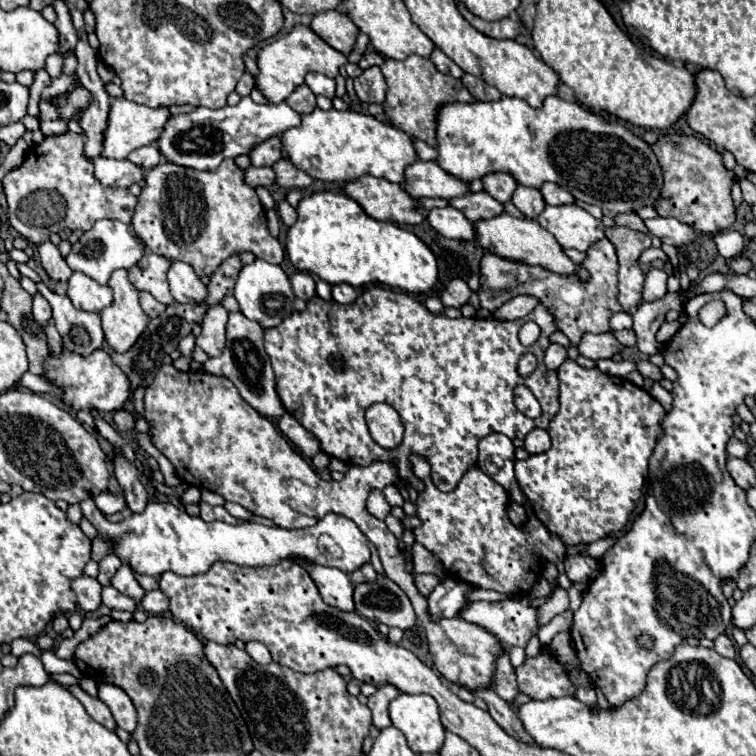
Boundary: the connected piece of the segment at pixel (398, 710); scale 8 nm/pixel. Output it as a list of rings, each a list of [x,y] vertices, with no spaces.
[[[400,693],[390,703],[392,725],[398,727],[414,753],[438,753],[444,745],[444,725],[430,695]]]

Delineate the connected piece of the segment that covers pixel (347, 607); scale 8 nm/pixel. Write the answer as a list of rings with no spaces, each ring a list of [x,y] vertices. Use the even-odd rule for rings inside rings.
[[[298,561],[298,563],[310,573],[324,603],[328,603],[340,611],[354,611],[354,599],[352,599],[354,585],[344,571],[334,569],[334,567],[306,563],[306,561]]]

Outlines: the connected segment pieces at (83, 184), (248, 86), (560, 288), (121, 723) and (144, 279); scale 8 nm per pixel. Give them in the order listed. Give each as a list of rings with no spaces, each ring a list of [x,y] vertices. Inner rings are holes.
[[[64,131],[60,135],[48,135],[42,143],[32,147],[24,163],[8,171],[2,179],[8,199],[10,225],[30,243],[44,243],[52,233],[64,229],[90,231],[98,219],[118,219],[126,225],[132,223],[132,211],[136,211],[138,197],[130,189],[104,187],[92,167],[92,159],[84,155],[86,135]]]
[[[244,73],[242,77],[240,77],[240,81],[238,81],[238,85],[236,85],[236,91],[242,95],[242,97],[246,97],[246,95],[250,95],[250,91],[256,87],[256,81],[254,81],[254,77],[252,77],[252,73]]]
[[[600,239],[586,251],[586,261],[582,263],[590,271],[590,279],[582,283],[576,275],[556,275],[544,267],[532,267],[516,261],[502,259],[492,253],[484,253],[480,261],[480,307],[488,311],[496,311],[500,305],[510,301],[514,295],[534,295],[544,303],[556,317],[558,329],[572,341],[574,347],[568,349],[568,357],[576,361],[576,345],[580,343],[584,333],[606,333],[610,331],[610,317],[620,311],[616,301],[616,247],[608,239]],[[572,291],[578,291],[578,299],[572,297]]]
[[[100,685],[98,699],[110,707],[118,727],[122,727],[128,733],[132,733],[136,729],[136,707],[134,707],[132,699],[120,687]]]
[[[146,253],[144,259],[128,271],[128,277],[138,291],[148,291],[164,305],[174,305],[176,301],[172,299],[168,291],[168,281],[166,281],[168,267],[170,267],[170,259],[154,253]]]

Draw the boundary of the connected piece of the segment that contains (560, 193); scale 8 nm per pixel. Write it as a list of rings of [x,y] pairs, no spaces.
[[[544,183],[540,191],[542,191],[548,205],[572,205],[572,203],[576,203],[574,195],[556,183]]]

